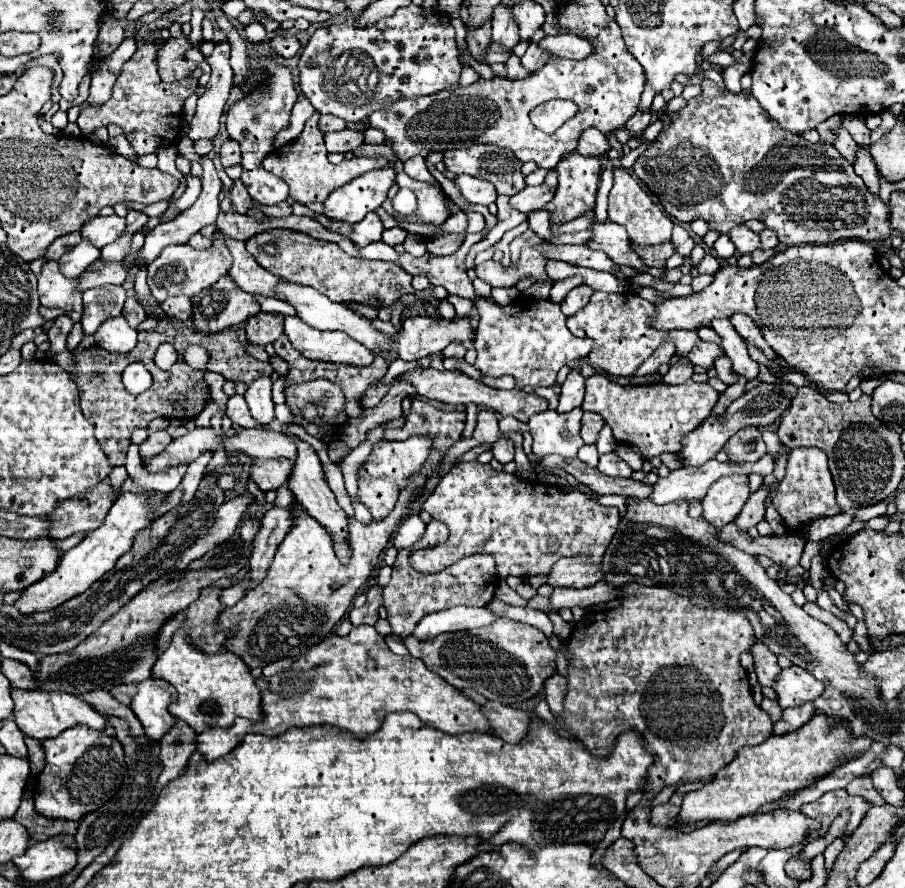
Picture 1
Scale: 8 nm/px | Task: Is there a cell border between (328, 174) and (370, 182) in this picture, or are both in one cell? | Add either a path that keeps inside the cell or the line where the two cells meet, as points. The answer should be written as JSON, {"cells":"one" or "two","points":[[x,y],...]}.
{"cells":"two","points":[[324,203],[335,189],[343,187],[343,185],[350,183],[353,179],[373,169],[380,169],[382,166],[388,165],[388,161]]}

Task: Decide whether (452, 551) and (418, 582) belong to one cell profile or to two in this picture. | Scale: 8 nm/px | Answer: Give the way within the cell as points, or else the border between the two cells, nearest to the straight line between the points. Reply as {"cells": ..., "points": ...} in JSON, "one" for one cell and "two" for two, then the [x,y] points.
{"cells":"two","points":[[411,563],[415,569],[421,570],[423,573],[438,573],[454,565],[457,561],[472,555]]}

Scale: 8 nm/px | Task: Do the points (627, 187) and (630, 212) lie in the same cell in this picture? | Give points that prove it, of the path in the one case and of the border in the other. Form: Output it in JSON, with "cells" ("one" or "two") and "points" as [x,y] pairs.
{"cells":"one","points":[[630,200]]}

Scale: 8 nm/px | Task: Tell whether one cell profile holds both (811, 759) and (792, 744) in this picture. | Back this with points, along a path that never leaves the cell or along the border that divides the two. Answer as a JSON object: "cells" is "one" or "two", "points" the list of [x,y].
{"cells":"one","points":[[806,745]]}

